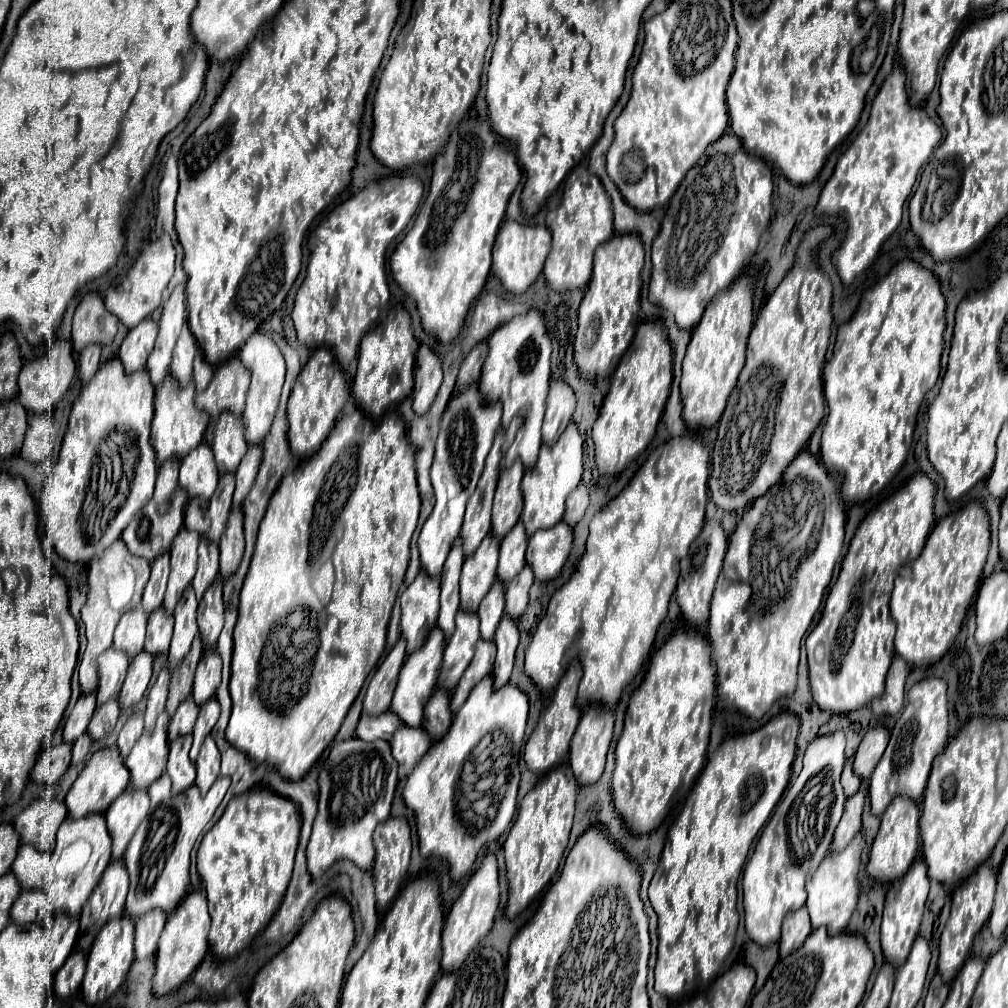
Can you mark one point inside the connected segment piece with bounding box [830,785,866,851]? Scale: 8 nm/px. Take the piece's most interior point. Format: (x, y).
(851, 822)

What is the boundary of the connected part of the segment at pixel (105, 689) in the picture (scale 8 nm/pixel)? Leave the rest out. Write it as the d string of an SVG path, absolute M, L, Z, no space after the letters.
M108 649L98 657L98 677L100 677L100 683L96 689L98 707L106 703L106 699L116 697L120 693L128 665L130 665L128 655L122 651Z

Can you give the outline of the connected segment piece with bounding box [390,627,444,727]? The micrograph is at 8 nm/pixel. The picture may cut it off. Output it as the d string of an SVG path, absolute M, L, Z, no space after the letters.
M436 627L428 635L426 643L418 651L414 651L414 655L408 655L408 659L402 667L402 675L398 677L398 687L394 691L390 711L396 711L396 715L402 719L402 723L408 727L420 727L420 723L422 723L424 705L430 699L434 685L436 685L436 679L438 679L438 671L440 671L440 663L442 663L442 651L444 651L444 633Z

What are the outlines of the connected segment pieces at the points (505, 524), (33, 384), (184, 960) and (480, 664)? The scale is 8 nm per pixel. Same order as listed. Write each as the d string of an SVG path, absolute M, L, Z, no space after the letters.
M516 461L510 469L504 469L504 475L500 471L496 497L494 497L494 509L492 509L492 533L502 539L520 519L522 513L522 491L520 481L524 475L524 467L520 461Z
M58 341L42 359L30 361L22 367L18 377L18 401L32 413L52 413L56 403L64 397L70 381L76 373L76 363L72 359L72 345L68 341Z
M190 893L174 913L168 915L166 927L158 941L156 951L156 973L152 977L152 989L156 997L164 997L170 991L178 989L202 963L208 951L208 931L210 931L210 913L208 899L204 893Z
M478 639L474 659L470 661L470 667L466 667L462 679L458 681L458 685L456 685L456 689L454 689L452 697L450 697L450 709L452 709L452 713L456 713L458 707L462 707L462 703L466 701L466 695L472 691L472 687L478 681L482 681L486 675L492 673L494 655L496 655L494 643L492 641Z

